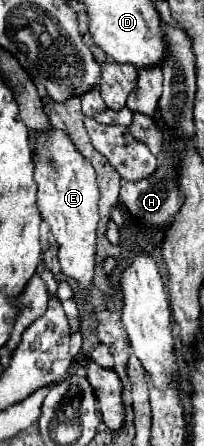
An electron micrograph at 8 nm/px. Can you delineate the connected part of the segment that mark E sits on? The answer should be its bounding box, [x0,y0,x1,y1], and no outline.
[34,128,98,310]

